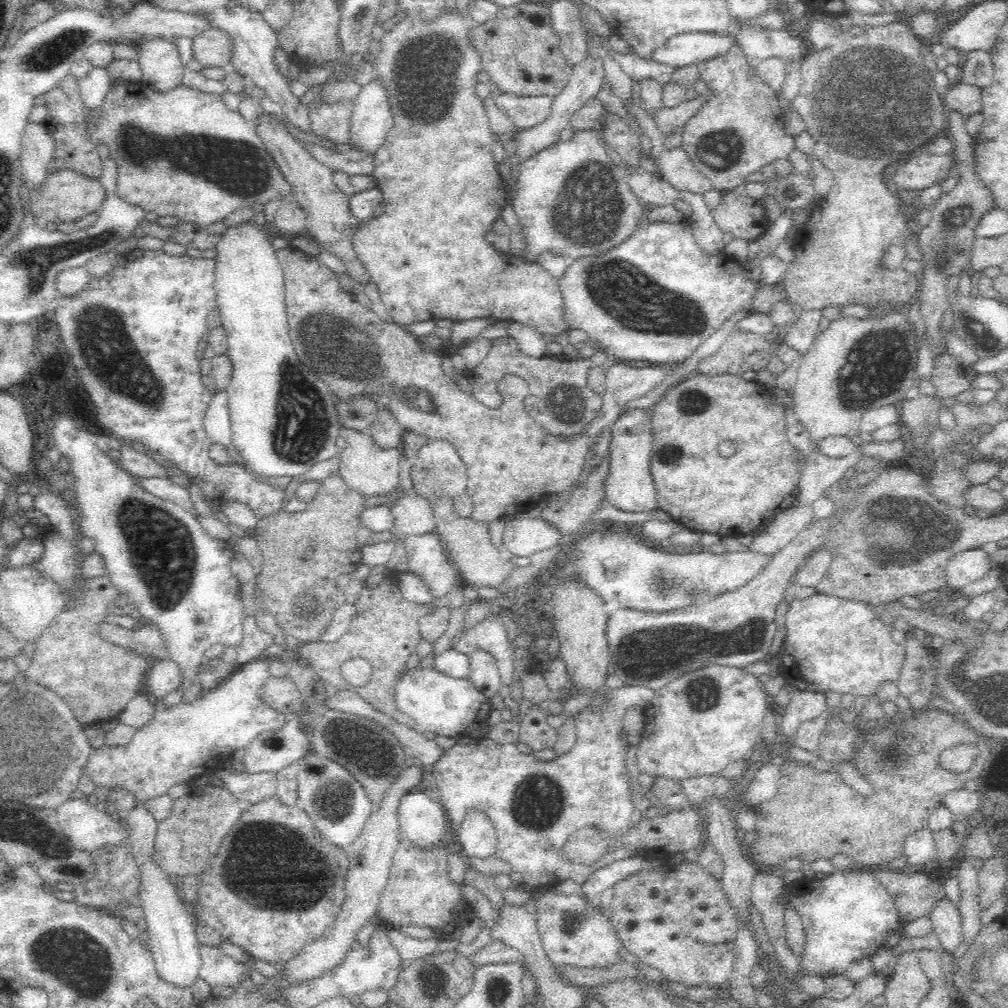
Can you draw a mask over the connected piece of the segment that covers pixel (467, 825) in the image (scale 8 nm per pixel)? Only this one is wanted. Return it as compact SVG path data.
M470 810L460 824L460 830L454 832L454 836L462 844L464 856L472 856L472 858L496 856L498 840L494 826L490 818L480 810Z

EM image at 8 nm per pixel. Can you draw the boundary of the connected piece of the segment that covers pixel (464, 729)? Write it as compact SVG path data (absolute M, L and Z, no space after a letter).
M418 664L412 668L414 670L408 670L396 678L392 686L392 704L400 714L406 714L420 732L470 740L470 734L486 726L494 706L490 706L490 698L482 694L470 678L450 678L436 668L420 668Z

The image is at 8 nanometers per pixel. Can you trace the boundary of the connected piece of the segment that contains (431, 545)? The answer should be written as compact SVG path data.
M436 532L424 536L404 536L400 540L408 552L408 574L426 582L432 598L446 596L456 588L456 568L450 564L444 542Z

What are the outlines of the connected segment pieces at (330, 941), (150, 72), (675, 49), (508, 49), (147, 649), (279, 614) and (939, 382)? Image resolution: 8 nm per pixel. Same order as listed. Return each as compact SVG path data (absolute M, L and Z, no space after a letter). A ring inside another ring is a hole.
M406 766L398 778L394 780L394 784L386 790L382 802L378 804L378 810L368 818L366 826L362 828L360 836L350 844L350 872L346 878L346 900L342 904L342 912L338 914L336 922L330 926L330 930L326 934L322 934L316 942L306 944L304 948L300 948L300 952L290 958L284 964L278 964L280 972L286 980L288 990L292 992L294 986L302 986L308 984L316 978L322 978L324 974L332 972L334 968L338 968L338 964L342 964L346 960L346 956L356 948L358 944L358 934L366 924L380 924L378 918L378 906L380 906L380 896L388 884L390 878L390 870L392 870L392 856L396 854L396 848L402 846L400 840L400 822L398 822L398 808L400 808L400 800L408 794L412 794L414 790L420 790L422 786L416 786L420 782L422 776L428 776L428 770L424 770L424 766Z
M146 38L136 42L136 46L140 50L138 62L142 68L140 84L148 86L156 94L168 94L182 86L182 78L186 70L186 54L180 54L180 48L174 42L168 42L166 38Z
M688 32L678 34L660 48L652 50L648 56L650 62L684 68L684 66L696 66L698 62L706 62L716 58L716 54L726 54L730 48L738 44L738 34L710 34L710 32Z
M522 2L512 8L500 8L494 20L474 26L472 38L476 40L476 48L482 52L482 70L486 70L496 84L494 92L526 98L556 98L570 84L574 68L564 60L560 36L552 24L552 14L546 6Z
M102 622L98 626L98 636L108 642L108 644L114 644L114 646L120 646L120 648L130 648L130 650L136 650L136 654L146 654L146 656L152 656L152 658L160 658L162 662L168 660L168 652L166 652L166 646L164 642L160 640L160 634L156 630L156 626L150 626L150 624L142 624L140 628L136 630L124 630L122 626L116 626L116 624L106 624Z
M334 472L326 480L320 482L316 496L308 504L308 510L304 512L274 512L264 516L258 526L254 528L254 538L258 540L264 556L262 574L258 576L258 586L264 592L262 604L276 616L278 626L284 630L286 638L294 646L302 644L314 644L320 642L322 634L328 630L334 612L346 602L346 594L336 578L340 574L352 574L362 564L362 546L358 544L356 532L358 532L358 516L366 510L366 498L358 496L340 476L340 472Z
M948 352L942 354L940 362L936 362L936 368L932 372L932 380L930 380L936 388L936 396L942 398L952 398L958 394L964 394L966 390L970 390L970 382L964 376L964 368L960 366L960 362L950 356Z

